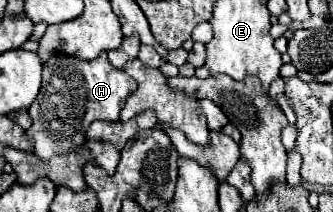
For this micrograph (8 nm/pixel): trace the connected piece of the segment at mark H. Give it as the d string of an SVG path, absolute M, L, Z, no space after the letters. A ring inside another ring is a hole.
M130 35L124 37L118 49L108 51L108 57L104 53L94 61L82 61L64 53L50 55L42 69L42 89L28 109L34 123L26 135L34 141L34 153L40 159L50 159L56 153L66 153L74 147L80 147L86 141L88 125L96 119L118 121L126 97L132 93L132 89L136 89L136 81L112 65L124 65L128 59L134 59L138 55L138 47L138 35Z

